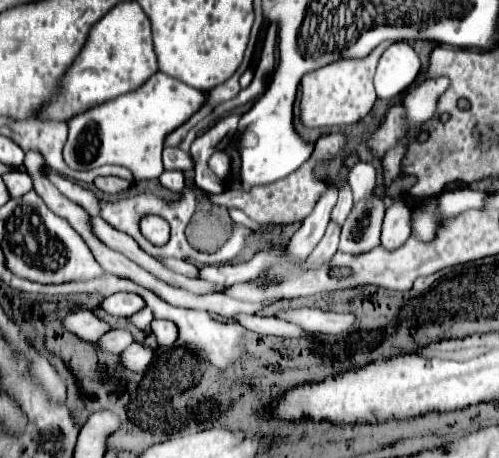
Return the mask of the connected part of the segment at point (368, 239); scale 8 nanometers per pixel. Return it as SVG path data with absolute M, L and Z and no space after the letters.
M371 193L365 201L353 207L353 211L349 213L341 229L339 251L349 255L359 255L377 247L383 213L385 213L385 207L381 203L381 195L375 195L375 193Z

